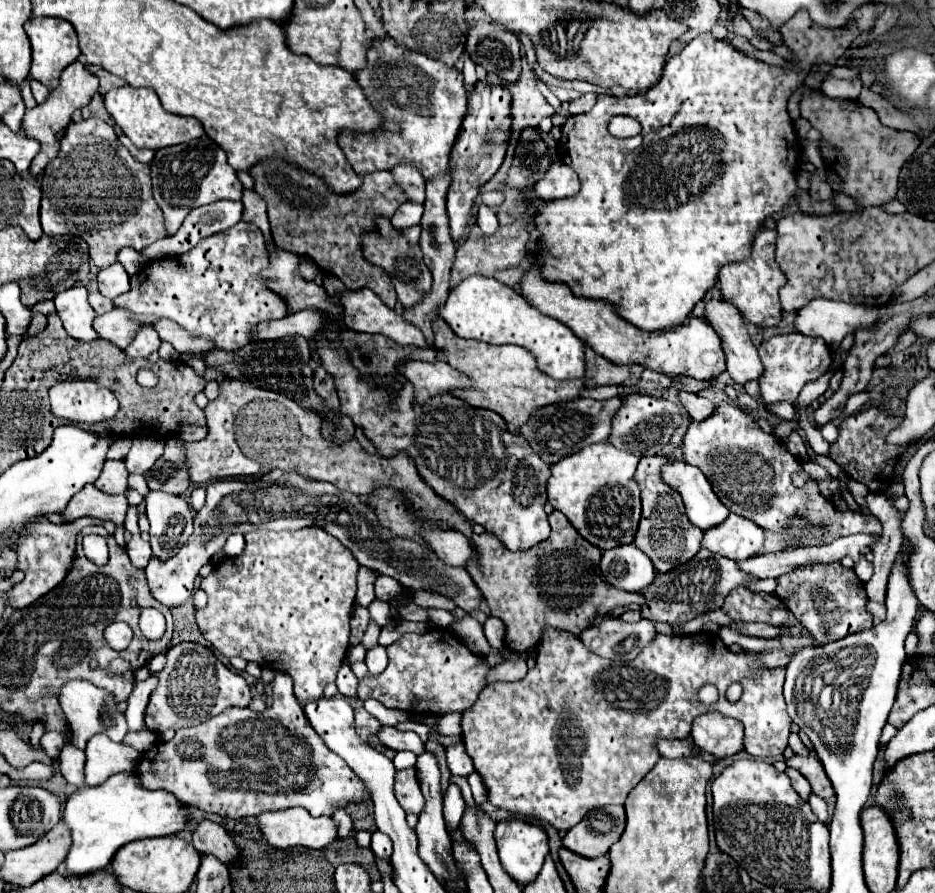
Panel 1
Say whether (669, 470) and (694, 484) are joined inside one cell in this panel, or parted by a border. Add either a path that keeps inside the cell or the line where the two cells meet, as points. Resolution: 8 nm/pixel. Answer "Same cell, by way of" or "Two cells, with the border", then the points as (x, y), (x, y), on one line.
Same cell, by way of (682, 476)

